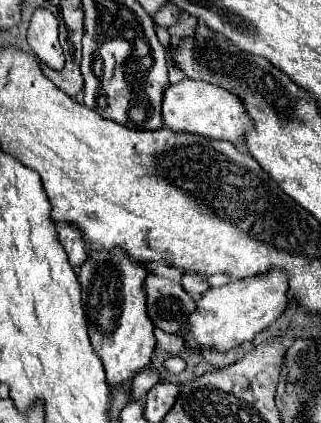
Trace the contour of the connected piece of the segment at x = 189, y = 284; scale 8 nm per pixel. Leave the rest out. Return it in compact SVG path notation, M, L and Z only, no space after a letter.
M186 274L186 276L182 278L182 286L184 286L184 290L188 290L188 294L192 294L194 298L200 298L200 296L210 288L208 282L206 282L206 278L200 276L200 274Z

